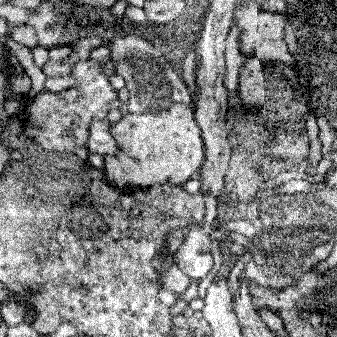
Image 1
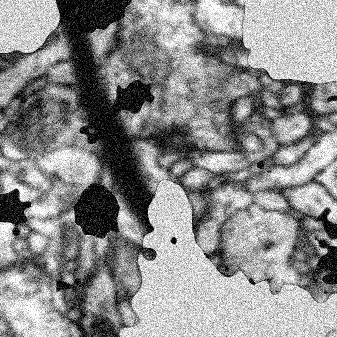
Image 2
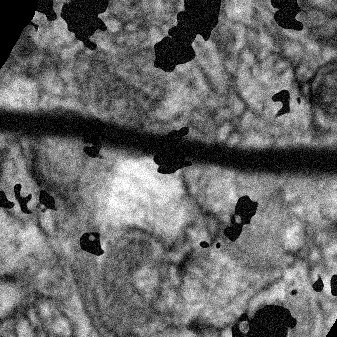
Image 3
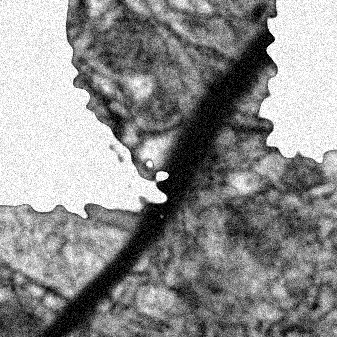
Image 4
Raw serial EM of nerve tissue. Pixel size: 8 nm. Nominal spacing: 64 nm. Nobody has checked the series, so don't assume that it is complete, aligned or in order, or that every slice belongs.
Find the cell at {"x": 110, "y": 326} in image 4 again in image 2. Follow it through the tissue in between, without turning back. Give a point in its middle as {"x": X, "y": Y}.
{"x": 294, "y": 95}

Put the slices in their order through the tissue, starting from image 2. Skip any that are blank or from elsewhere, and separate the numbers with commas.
2, 4, 3, 1

